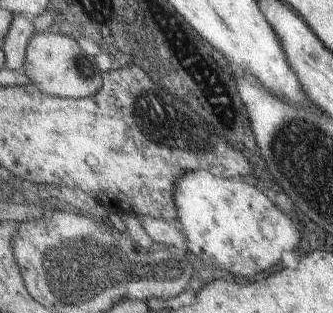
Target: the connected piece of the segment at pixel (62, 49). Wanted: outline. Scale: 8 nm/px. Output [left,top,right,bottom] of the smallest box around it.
[26,33,104,99]

